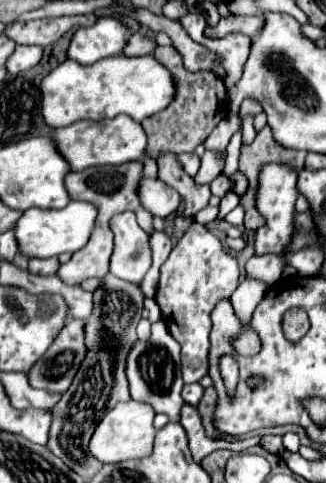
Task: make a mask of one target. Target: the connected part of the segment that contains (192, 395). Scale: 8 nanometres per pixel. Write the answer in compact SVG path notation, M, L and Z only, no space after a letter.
M192 383L192 385L184 385L182 389L182 399L190 405L198 405L200 399L204 395L204 387L200 383Z

